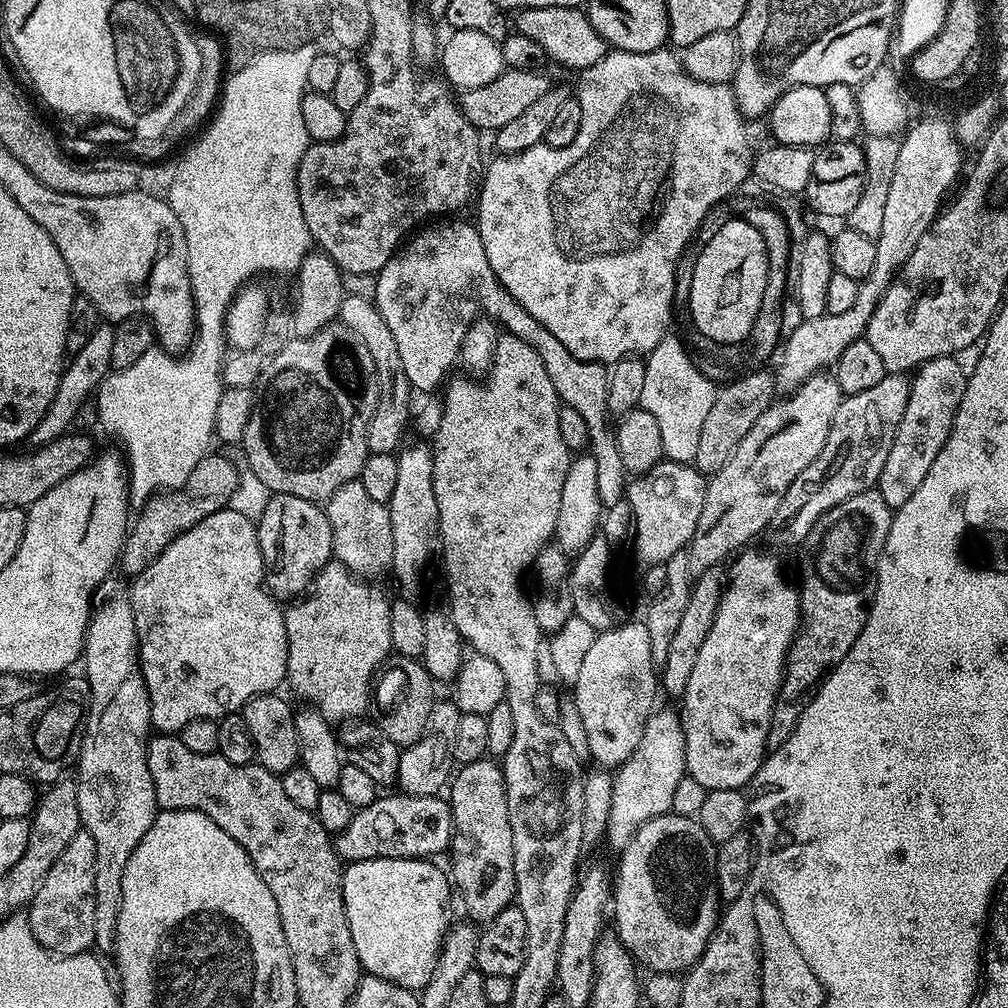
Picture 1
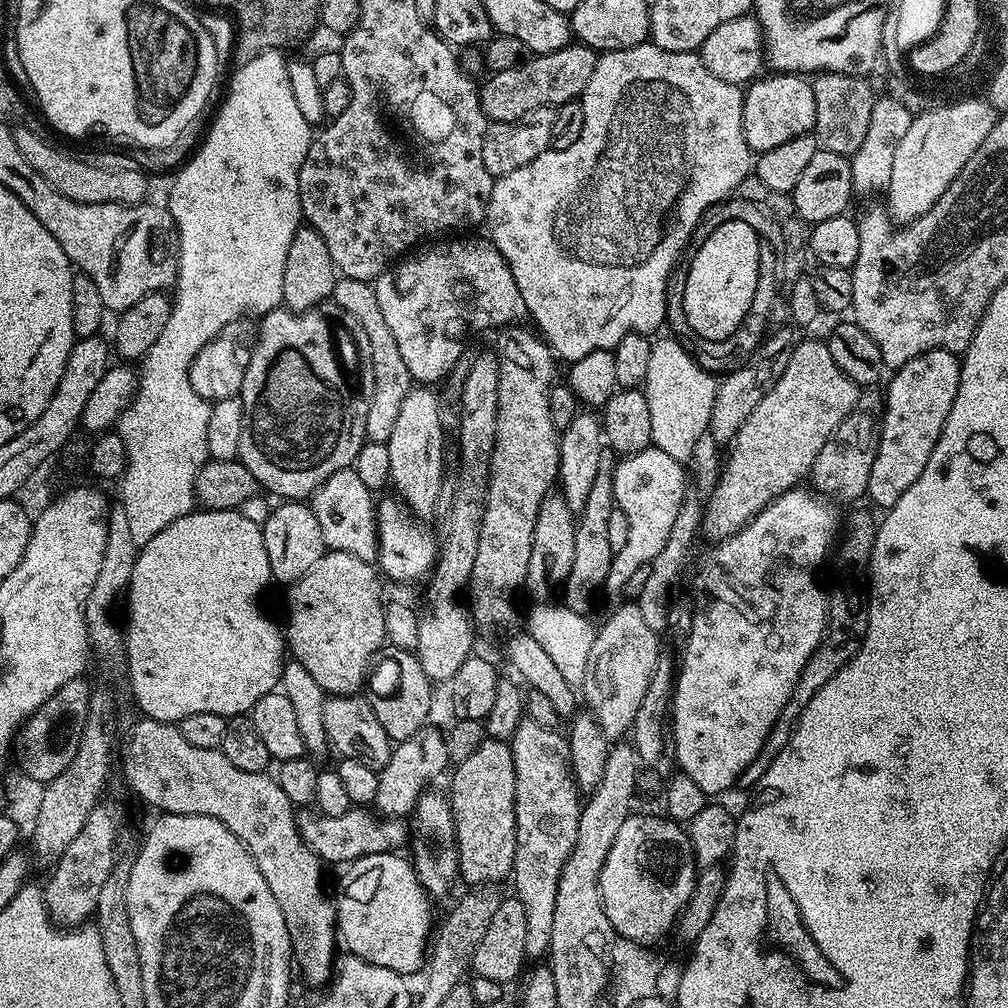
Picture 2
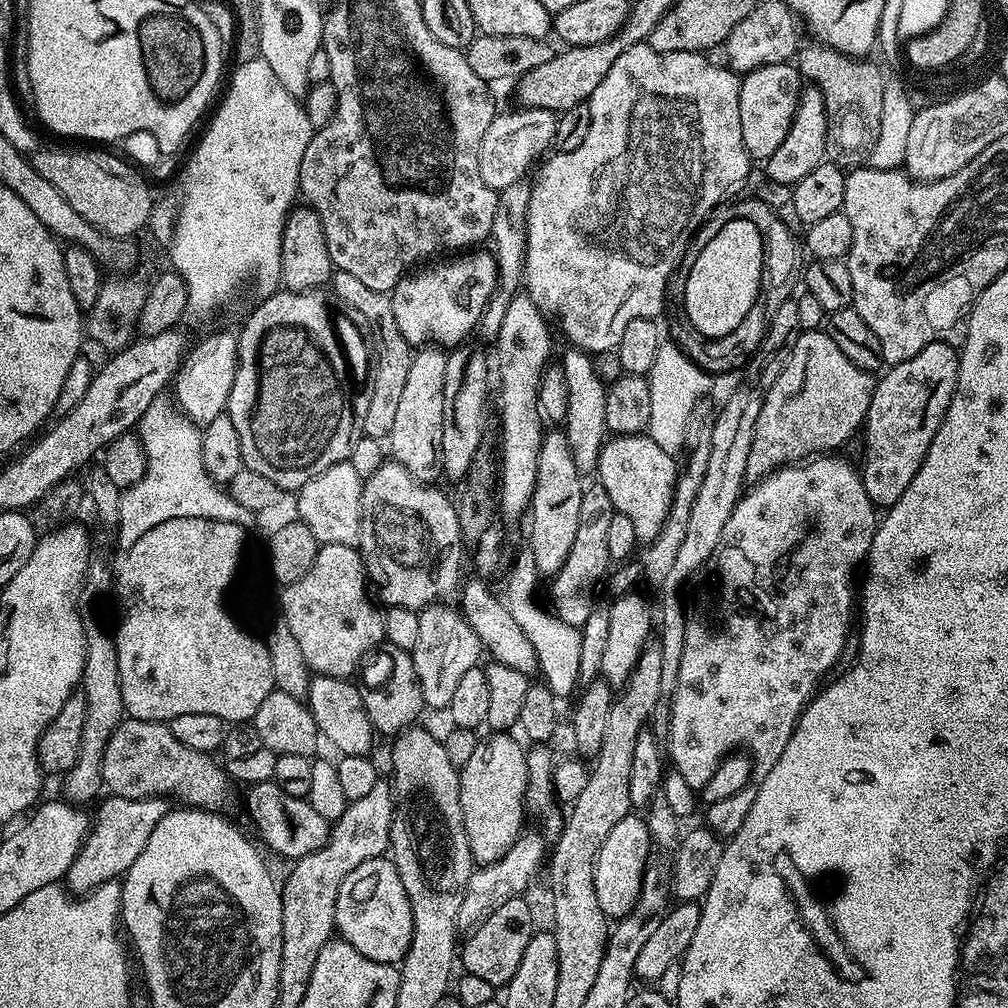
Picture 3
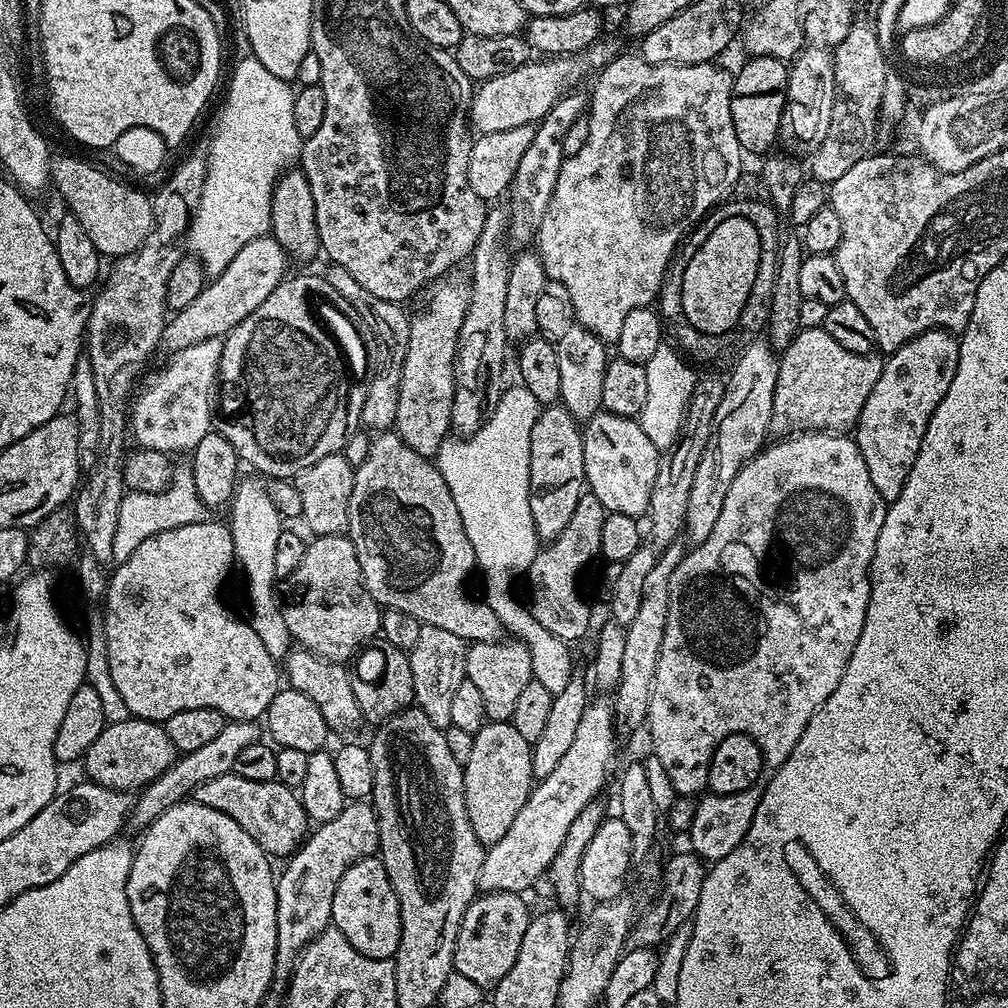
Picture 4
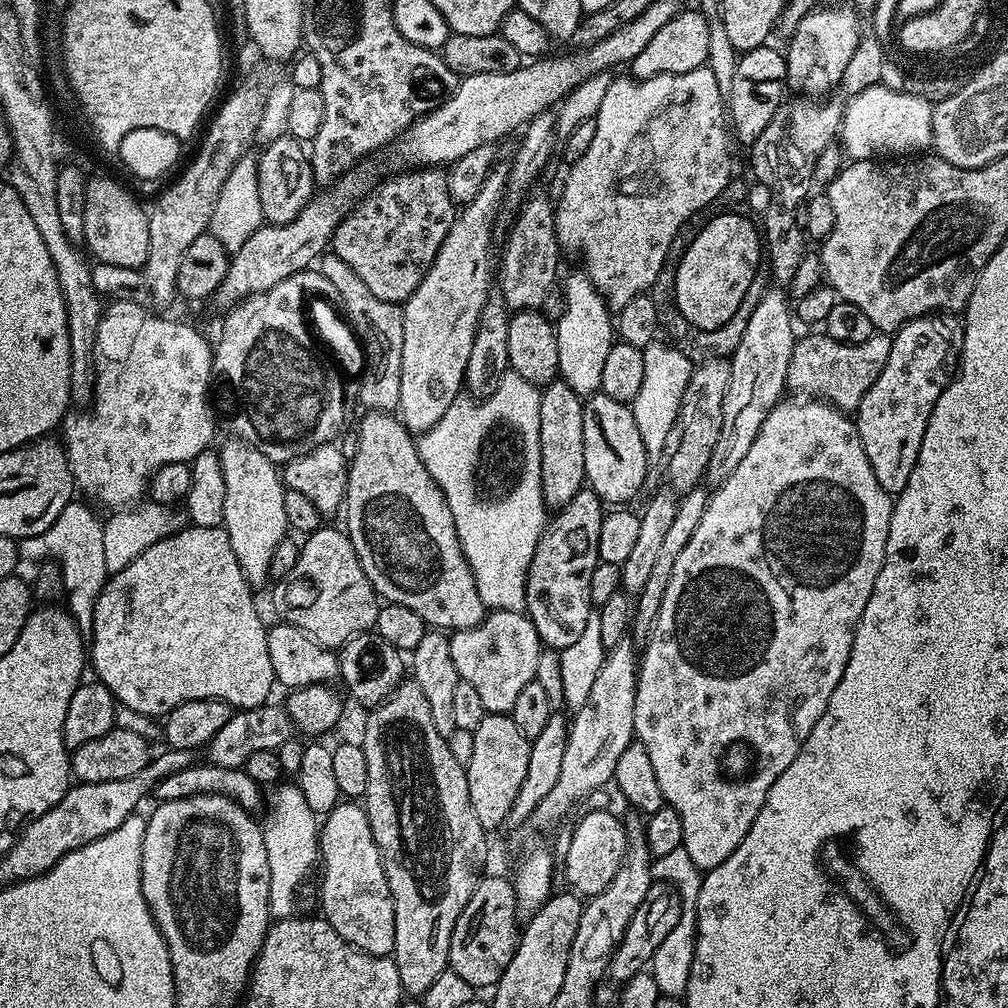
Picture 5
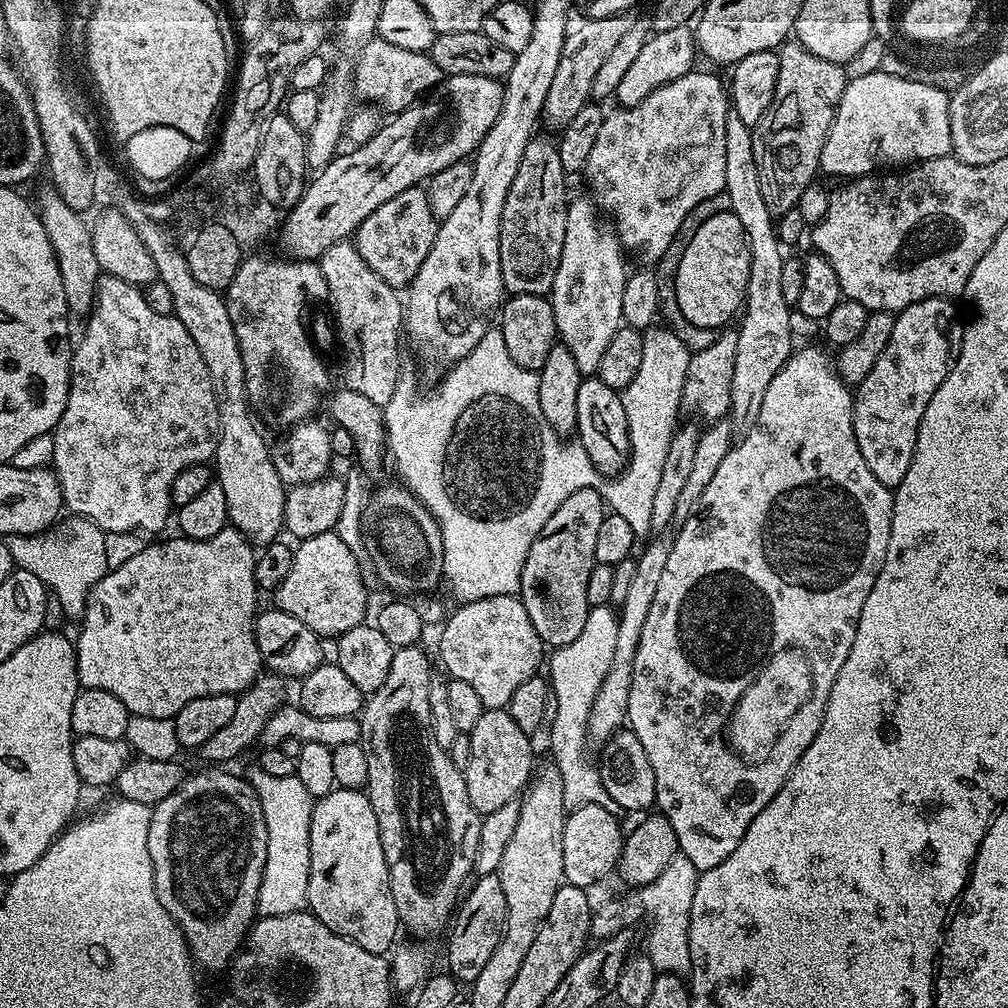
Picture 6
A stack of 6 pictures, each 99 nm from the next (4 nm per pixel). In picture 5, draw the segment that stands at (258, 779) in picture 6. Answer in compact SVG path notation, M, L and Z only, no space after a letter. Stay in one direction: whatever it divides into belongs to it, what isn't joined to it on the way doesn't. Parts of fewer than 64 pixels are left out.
M281 782L267 793L262 827L270 862L268 910L273 917L288 918L295 913L292 911L296 908L296 895L304 879L318 864L318 813L310 810L302 790L295 782Z

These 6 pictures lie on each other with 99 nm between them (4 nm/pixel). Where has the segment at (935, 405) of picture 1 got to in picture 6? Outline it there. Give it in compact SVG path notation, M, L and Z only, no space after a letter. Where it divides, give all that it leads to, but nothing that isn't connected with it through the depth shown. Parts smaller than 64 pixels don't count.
M935 296L914 302L895 313L894 330L890 333L890 342L886 342L886 350L878 354L874 370L870 370L870 374L866 374L866 378L855 389L852 401L854 438L858 442L858 450L862 450L862 458L866 458L866 466L870 466L874 478L878 478L878 482L887 488L896 489L902 478L906 478L906 470L910 470L910 458L914 458L922 414L926 414L926 406L930 406L934 390L938 390L938 386L942 386L948 376L950 361L954 356L953 345L952 348L948 345L948 327L956 312L952 304L955 303L951 299Z

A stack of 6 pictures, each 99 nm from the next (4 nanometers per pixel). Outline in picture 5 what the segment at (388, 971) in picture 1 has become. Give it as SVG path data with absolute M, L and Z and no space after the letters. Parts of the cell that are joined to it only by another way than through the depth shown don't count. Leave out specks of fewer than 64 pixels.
M341 802L323 817L322 823L318 828L318 860L322 865L324 864L324 873L320 876L320 908L323 919L330 922L330 926L334 926L334 930L338 930L340 937L352 944L356 948L361 948L362 951L368 952L371 956L386 956L391 957L394 950L394 898L390 894L390 886L386 882L386 874L384 873L384 863L380 857L378 846L374 842L374 834L370 830L370 822L368 821L368 814L363 807L356 802Z

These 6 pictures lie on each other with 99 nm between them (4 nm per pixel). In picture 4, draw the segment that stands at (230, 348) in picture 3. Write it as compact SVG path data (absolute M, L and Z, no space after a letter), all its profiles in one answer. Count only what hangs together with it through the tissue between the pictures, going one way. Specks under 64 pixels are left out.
M220 340L198 342L194 346L186 346L186 350L171 353L167 358L168 365L141 390L137 400L135 397L131 401L130 432L133 437L136 435L135 443L139 447L169 454L177 454L176 452L188 454L214 428L214 397L218 392L222 343Z

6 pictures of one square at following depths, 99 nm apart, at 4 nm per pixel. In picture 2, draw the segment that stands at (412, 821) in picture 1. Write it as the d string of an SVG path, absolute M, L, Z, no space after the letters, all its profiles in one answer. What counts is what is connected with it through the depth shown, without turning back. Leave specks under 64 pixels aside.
M353 806L346 814L337 816L322 816L319 811L304 810L297 815L296 826L300 829L304 845L325 865L344 866L370 854L396 852L403 844L405 847L410 840L410 828L403 819L395 816L381 818L375 811L364 806Z

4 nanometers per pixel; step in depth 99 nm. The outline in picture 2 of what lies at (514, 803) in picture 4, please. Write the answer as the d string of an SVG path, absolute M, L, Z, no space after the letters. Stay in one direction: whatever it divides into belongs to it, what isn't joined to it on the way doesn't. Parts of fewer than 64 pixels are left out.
M486 738L482 742L482 746L478 746L478 750L474 750L474 754L470 754L470 758L466 758L466 762L455 765L452 776L452 792L450 791L450 803L452 813L454 814L454 826L456 827L456 849L458 850L458 862L460 863L461 881L465 880L468 886L496 886L499 880L507 881L512 875L512 867L514 866L514 858L516 857L516 819L514 818L514 786L516 779L514 778L514 754L512 753L511 743L503 740L494 740Z

